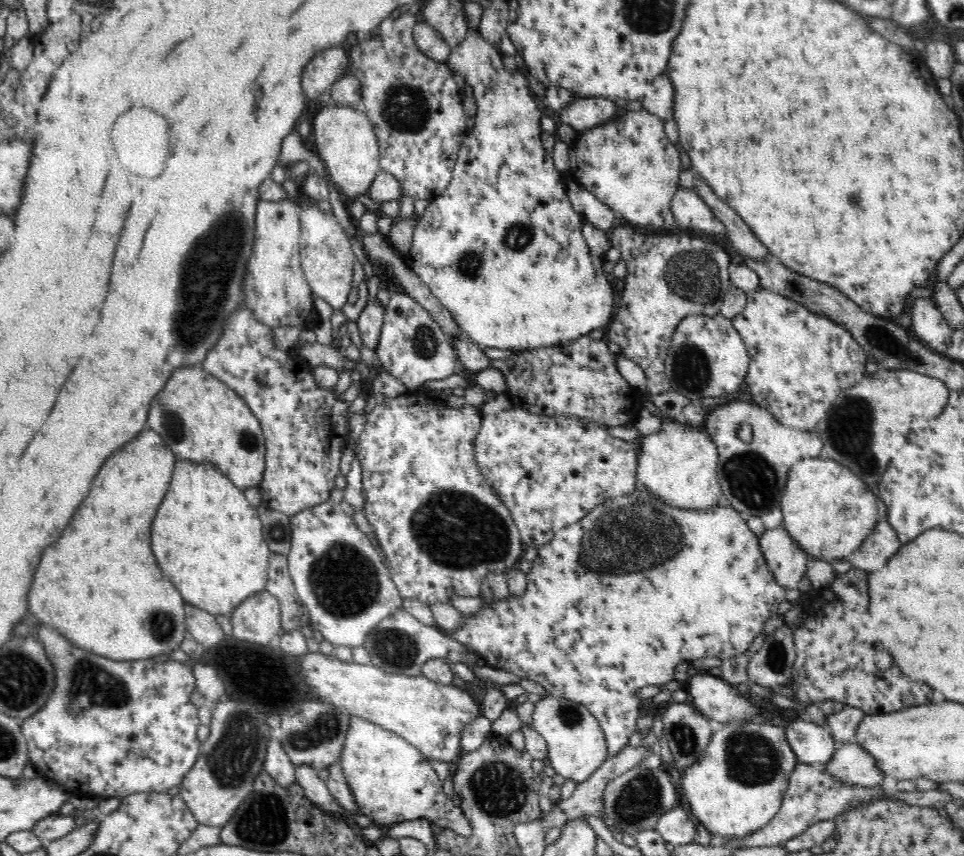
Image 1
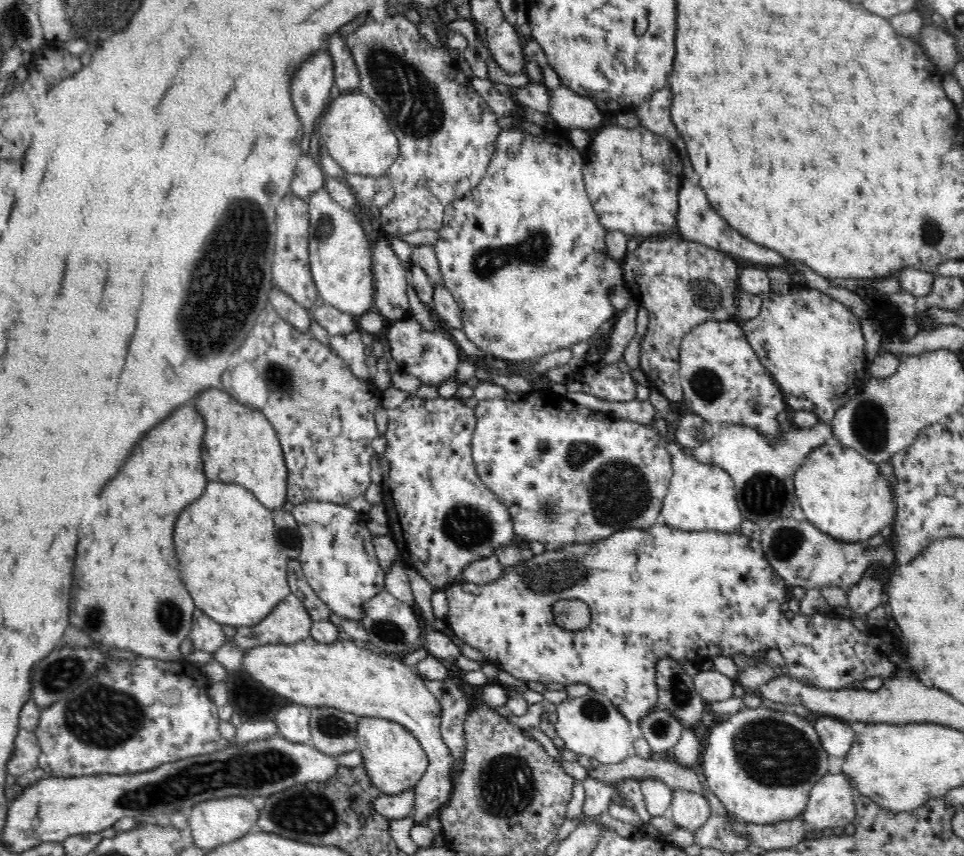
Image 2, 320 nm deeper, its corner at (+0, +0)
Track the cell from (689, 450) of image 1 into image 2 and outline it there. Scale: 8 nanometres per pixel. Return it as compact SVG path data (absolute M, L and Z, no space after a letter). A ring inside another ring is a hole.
M667 443L672 457L672 476L660 512L661 522L684 532L737 532L744 516L739 509L731 476L722 468L702 464L678 443Z

